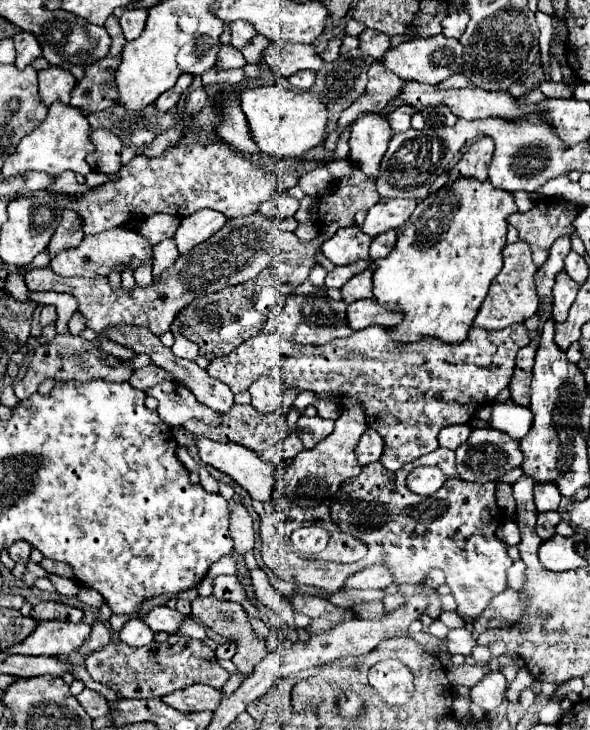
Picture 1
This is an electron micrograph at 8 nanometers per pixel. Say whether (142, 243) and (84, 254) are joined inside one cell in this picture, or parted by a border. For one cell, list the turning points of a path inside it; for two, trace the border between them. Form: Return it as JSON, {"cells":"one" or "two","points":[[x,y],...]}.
{"cells":"one","points":[[112,249]]}

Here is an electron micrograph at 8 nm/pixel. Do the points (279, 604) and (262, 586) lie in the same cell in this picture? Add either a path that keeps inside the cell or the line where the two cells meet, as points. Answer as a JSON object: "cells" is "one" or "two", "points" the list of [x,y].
{"cells":"one","points":[[268,596]]}

